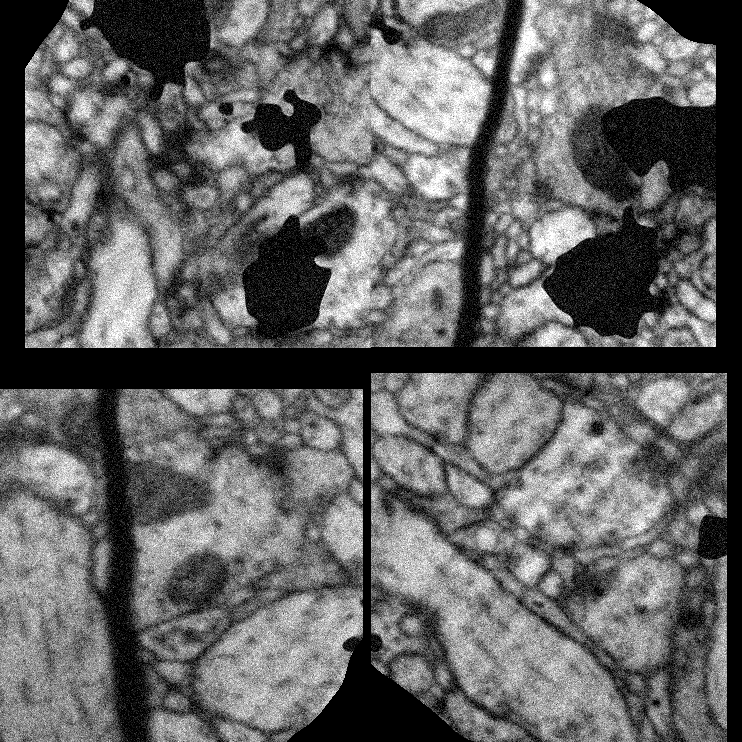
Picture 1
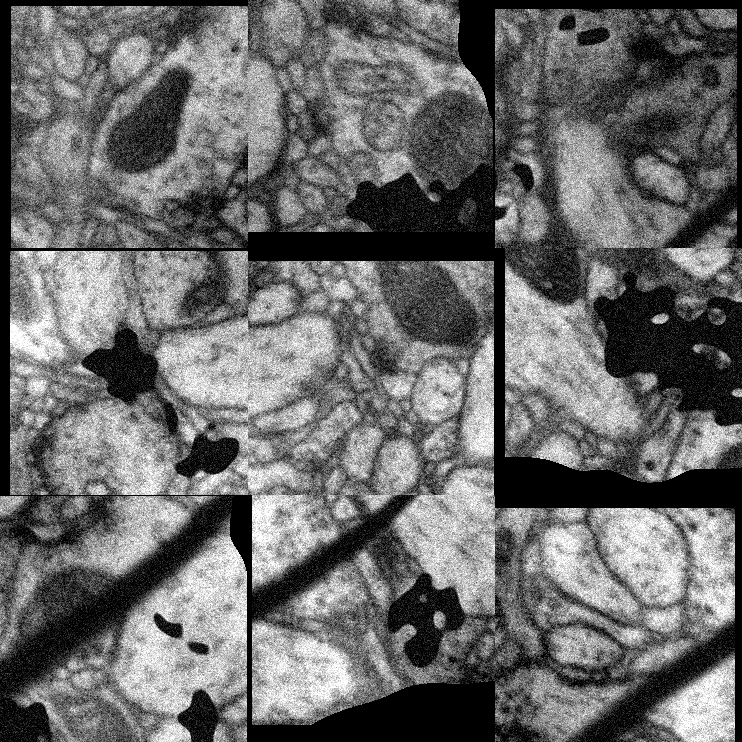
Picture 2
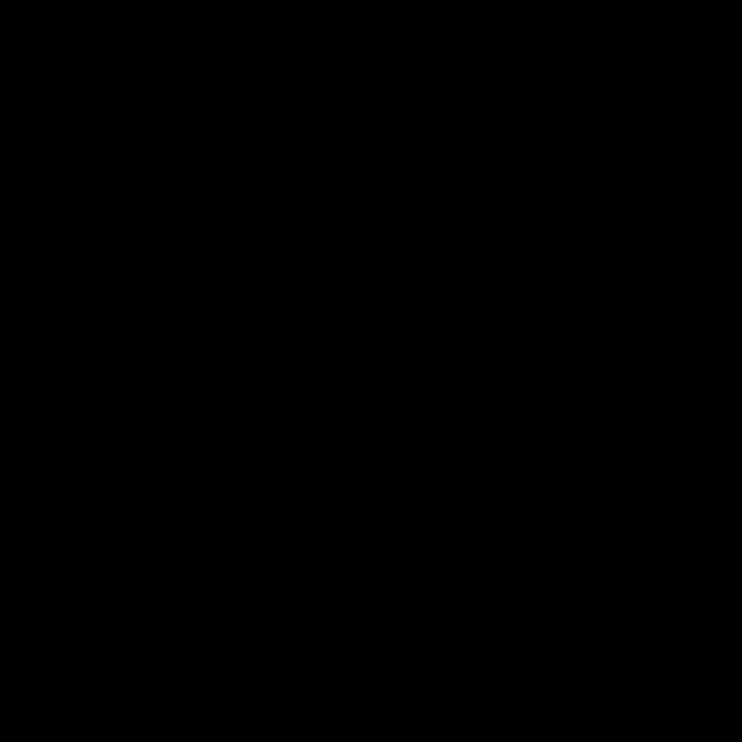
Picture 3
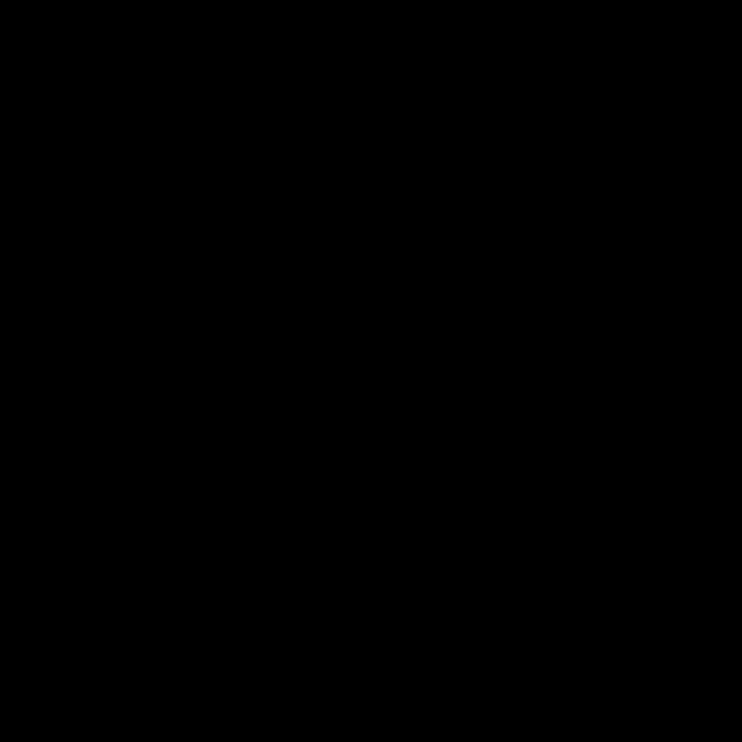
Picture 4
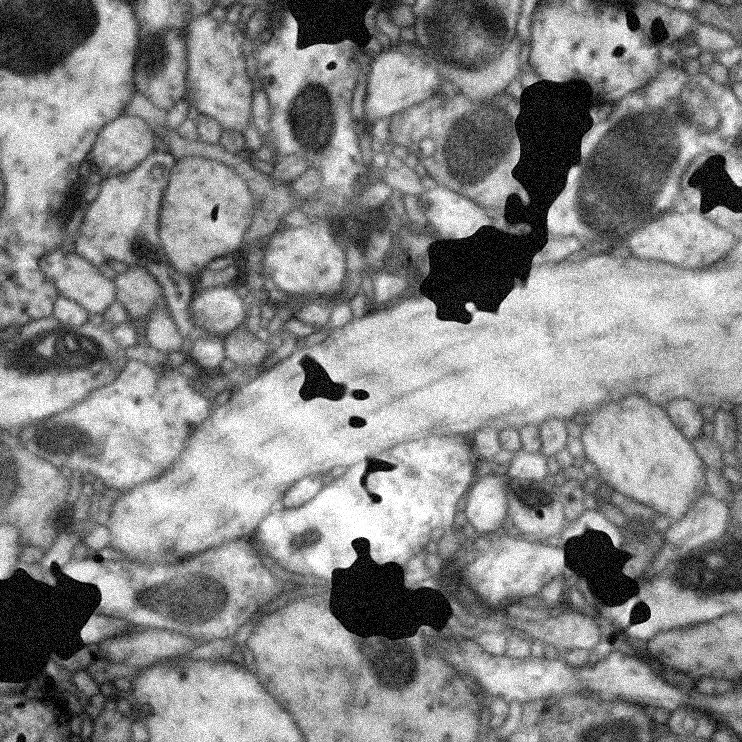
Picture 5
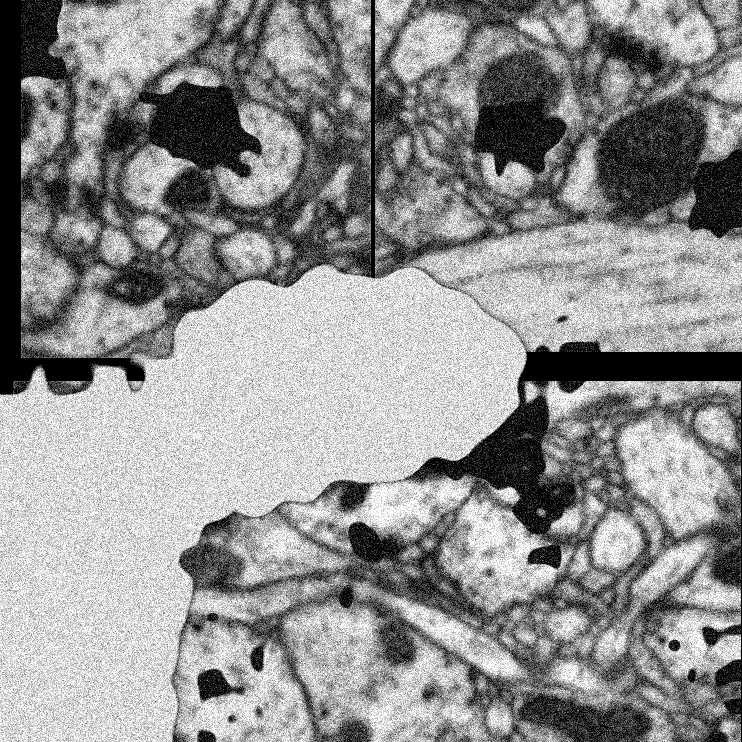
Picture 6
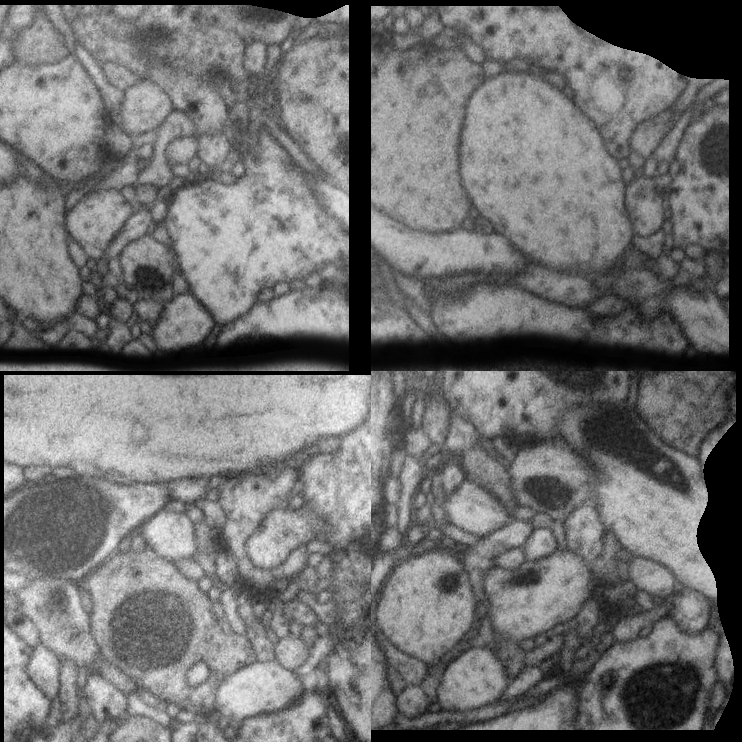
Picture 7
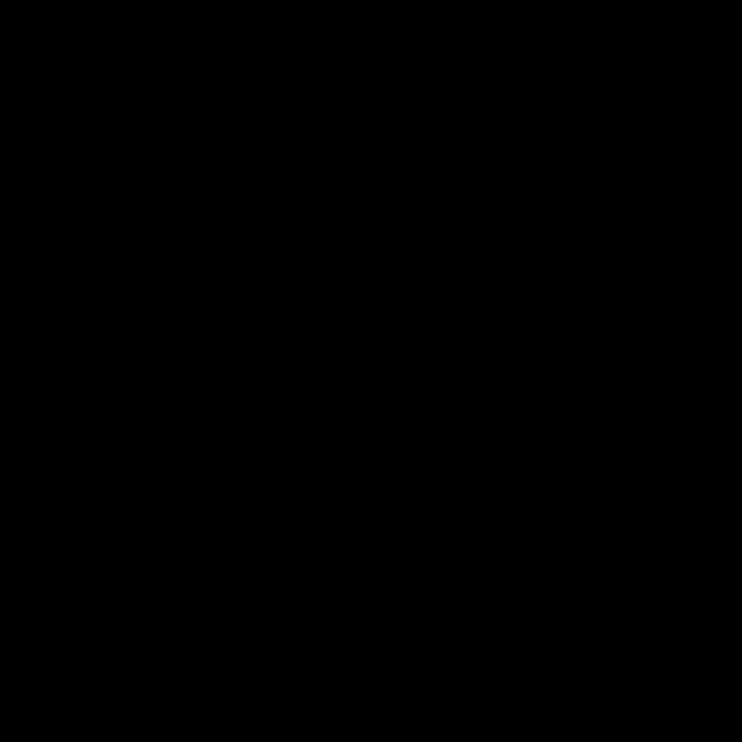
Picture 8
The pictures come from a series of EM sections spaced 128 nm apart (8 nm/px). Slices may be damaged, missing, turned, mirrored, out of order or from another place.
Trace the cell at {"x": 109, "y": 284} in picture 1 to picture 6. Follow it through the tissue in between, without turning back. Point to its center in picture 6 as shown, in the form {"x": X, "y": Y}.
{"x": 173, "y": 172}

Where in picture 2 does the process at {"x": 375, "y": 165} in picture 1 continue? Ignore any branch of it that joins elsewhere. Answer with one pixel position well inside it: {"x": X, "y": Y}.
{"x": 254, "y": 479}

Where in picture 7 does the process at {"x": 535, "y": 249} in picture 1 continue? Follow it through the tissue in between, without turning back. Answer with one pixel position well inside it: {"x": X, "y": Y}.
{"x": 95, "y": 220}

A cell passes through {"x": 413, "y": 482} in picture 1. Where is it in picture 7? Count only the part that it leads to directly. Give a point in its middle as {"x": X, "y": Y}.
{"x": 475, "y": 677}

